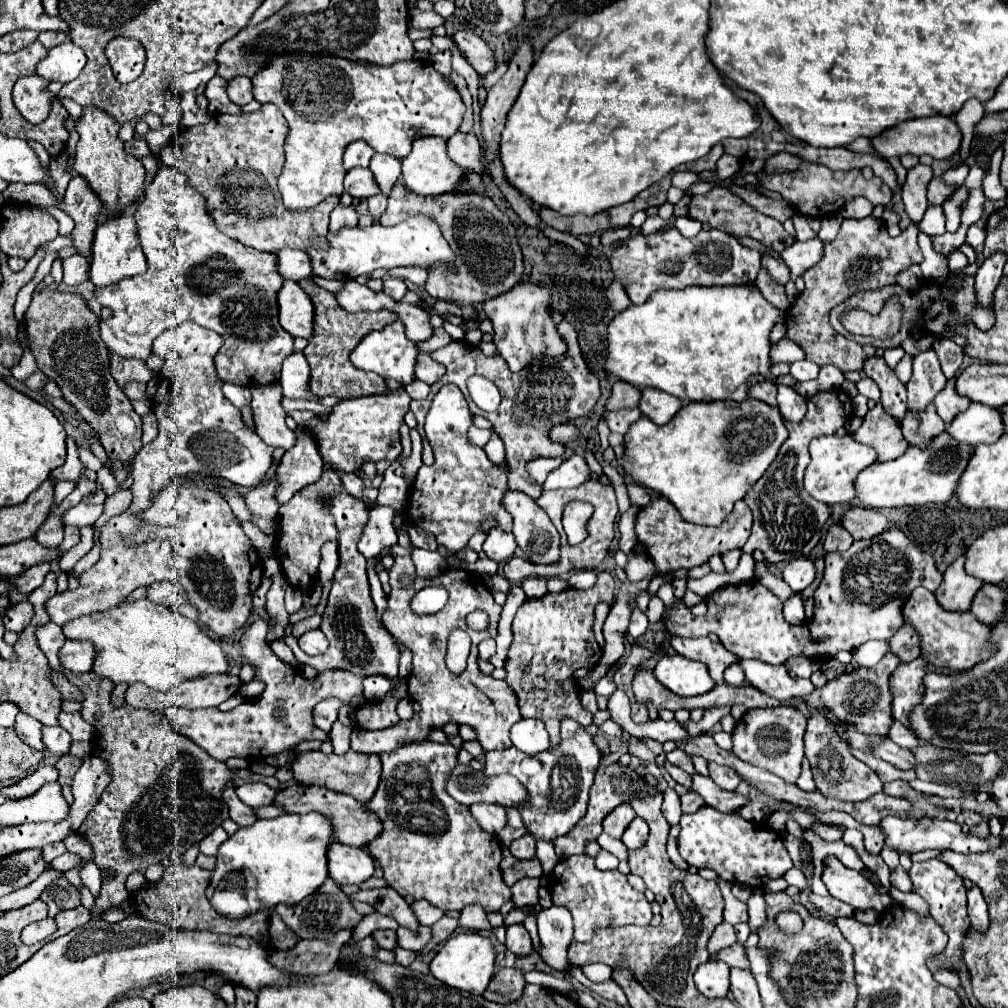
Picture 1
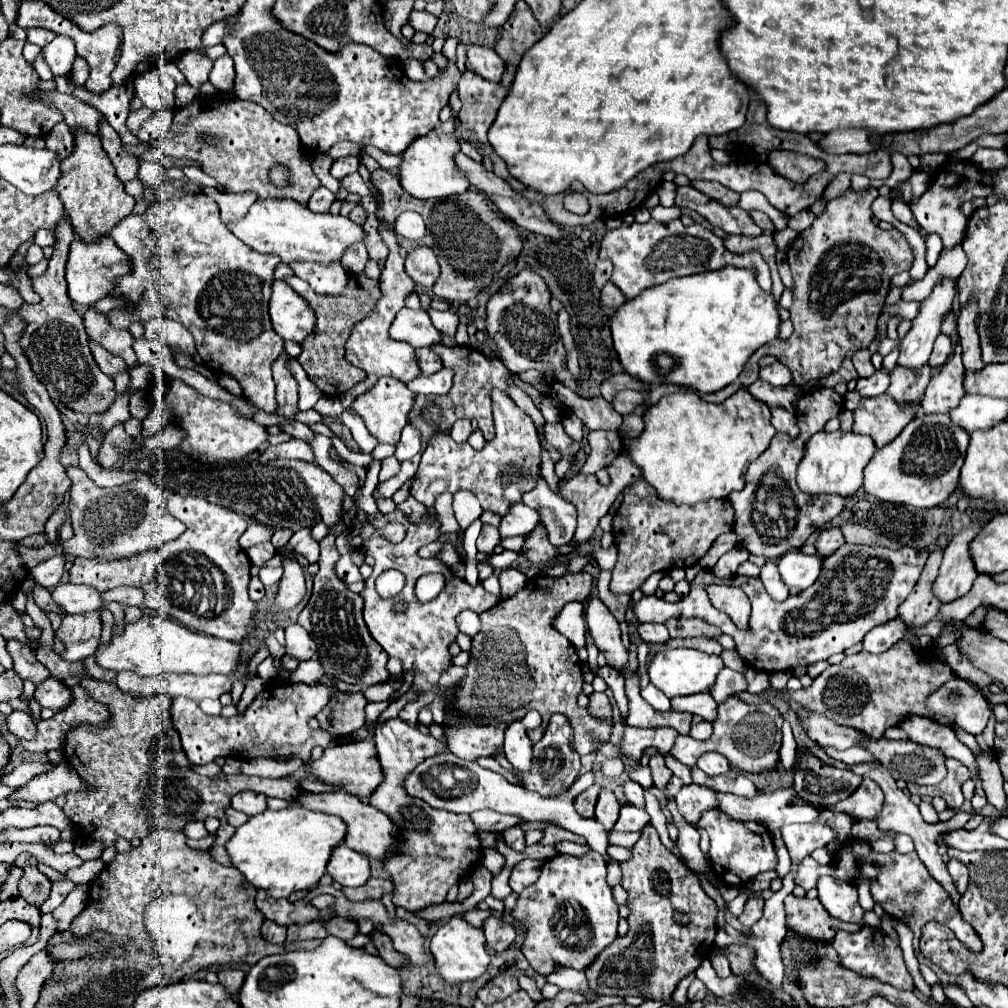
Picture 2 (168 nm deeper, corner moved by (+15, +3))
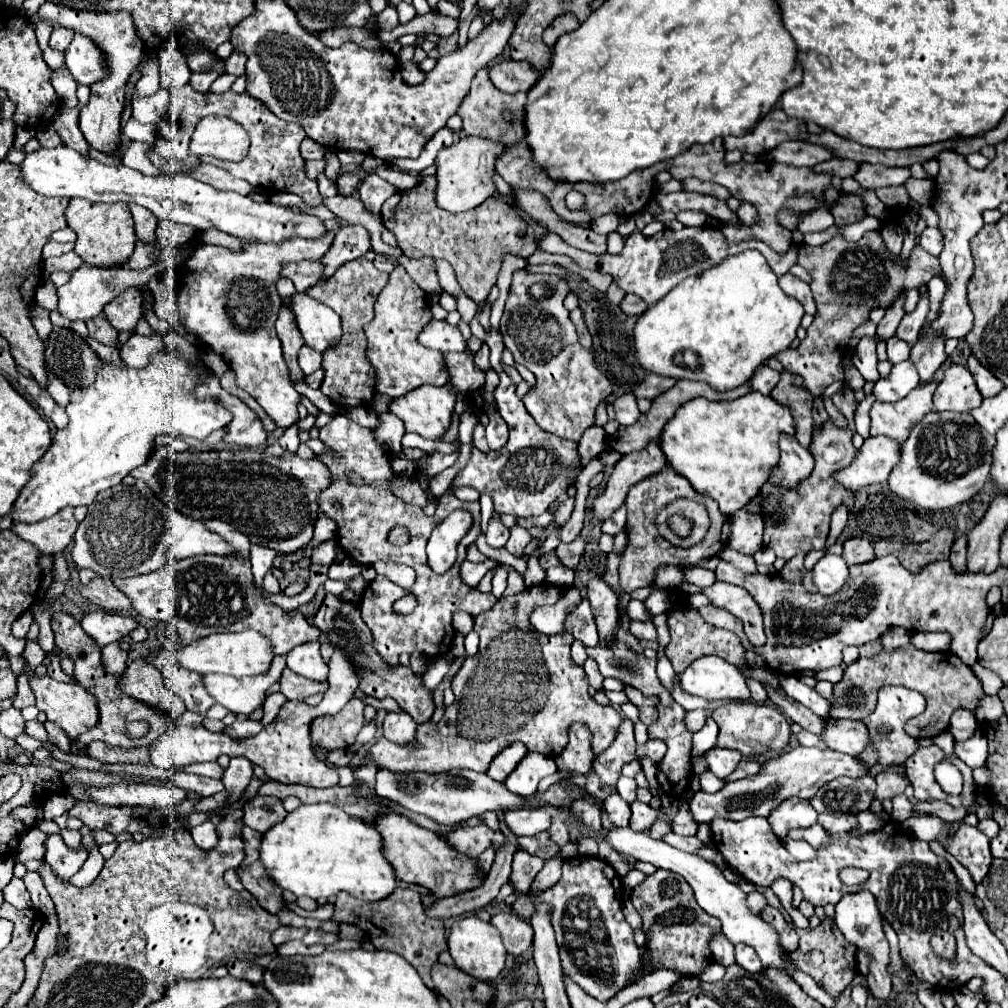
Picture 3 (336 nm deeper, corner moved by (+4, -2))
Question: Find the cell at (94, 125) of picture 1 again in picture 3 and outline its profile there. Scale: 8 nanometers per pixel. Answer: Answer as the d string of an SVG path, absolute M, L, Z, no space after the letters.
M74 197L66 209L68 227L78 235L74 251L90 267L122 267L134 251L134 221L128 205L100 205Z

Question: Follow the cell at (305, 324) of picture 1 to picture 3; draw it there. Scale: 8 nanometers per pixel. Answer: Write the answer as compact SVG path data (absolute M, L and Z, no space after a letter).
M296 293L290 301L296 313L296 325L314 351L324 353L326 349L332 349L332 345L338 345L342 337L340 317L328 305L308 297L306 293Z

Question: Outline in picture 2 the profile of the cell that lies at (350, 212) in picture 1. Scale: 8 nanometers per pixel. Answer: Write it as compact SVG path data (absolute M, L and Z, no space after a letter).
M321 186L321 188L311 196L307 208L311 208L313 212L323 212L323 214L325 214L325 212L329 212L329 208L331 208L333 202L335 202L335 194Z

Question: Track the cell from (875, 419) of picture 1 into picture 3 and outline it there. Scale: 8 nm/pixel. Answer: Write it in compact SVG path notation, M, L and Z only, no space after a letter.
M928 381L908 393L904 399L896 403L880 403L876 401L870 409L870 435L888 435L900 443L908 439L912 427L932 411L932 395L936 389L936 381Z

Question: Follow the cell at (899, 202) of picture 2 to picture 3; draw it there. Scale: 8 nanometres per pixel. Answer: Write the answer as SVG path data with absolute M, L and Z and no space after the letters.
M924 229L924 233L920 235L920 245L930 253L930 255L938 255L942 251L942 233L940 229Z

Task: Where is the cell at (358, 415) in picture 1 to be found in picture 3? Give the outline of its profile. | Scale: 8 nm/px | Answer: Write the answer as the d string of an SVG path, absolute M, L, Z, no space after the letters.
M424 385L408 393L408 397L394 399L390 413L398 415L404 421L406 431L436 441L446 433L454 405L456 395L452 393L450 385Z

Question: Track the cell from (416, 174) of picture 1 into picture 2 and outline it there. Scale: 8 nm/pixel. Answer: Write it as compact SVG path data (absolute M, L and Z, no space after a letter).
M433 130L425 136L415 138L407 150L401 154L399 164L399 178L405 192L409 192L415 198L427 200L427 198L445 198L451 194L461 194L469 188L469 180L465 174L455 166L453 158L459 152L459 140L457 134L443 134L439 130Z

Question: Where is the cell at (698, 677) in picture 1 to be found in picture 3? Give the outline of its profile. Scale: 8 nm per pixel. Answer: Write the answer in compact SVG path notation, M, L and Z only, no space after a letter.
M700 657L682 675L682 689L706 701L716 699L750 699L742 671L720 657Z

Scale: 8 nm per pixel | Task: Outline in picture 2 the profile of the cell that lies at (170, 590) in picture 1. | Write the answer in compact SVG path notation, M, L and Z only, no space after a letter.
M119 586L119 588L113 588L109 592L103 592L101 598L105 602L121 602L123 606L143 606L145 602L145 592L141 588L135 588L135 586Z

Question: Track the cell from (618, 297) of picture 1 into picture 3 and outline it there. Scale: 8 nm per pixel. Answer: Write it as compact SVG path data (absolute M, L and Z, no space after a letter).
M626 295L624 301L620 303L620 307L622 307L622 311L626 315L636 315L636 317L642 315L648 309L648 305L640 297L636 297L636 295Z

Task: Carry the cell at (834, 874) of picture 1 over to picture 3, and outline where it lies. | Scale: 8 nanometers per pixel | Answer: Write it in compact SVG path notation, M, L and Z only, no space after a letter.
M858 891L858 893L850 893L850 895L844 895L838 905L836 905L836 927L844 933L846 941L850 941L852 945L856 945L858 949L862 949L872 961L870 961L870 969L868 969L868 977L866 977L866 983L868 983L868 989L870 993L876 997L876 999L888 999L890 995L890 973L886 969L888 965L888 953L890 953L890 945L888 945L888 939L884 935L884 927L882 927L882 915L876 907L876 899L872 897L872 893L868 891Z

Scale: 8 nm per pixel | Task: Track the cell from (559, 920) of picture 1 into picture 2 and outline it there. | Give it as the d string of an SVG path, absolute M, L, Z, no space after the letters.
M557 966L557 968L553 968L553 972L549 974L547 982L557 984L557 986L563 988L563 990L577 990L577 992L583 992L585 996L589 996L589 1000L595 998L595 994L589 992L589 986L587 986L587 978L585 978L585 974L579 972L579 970L575 970L575 968Z

